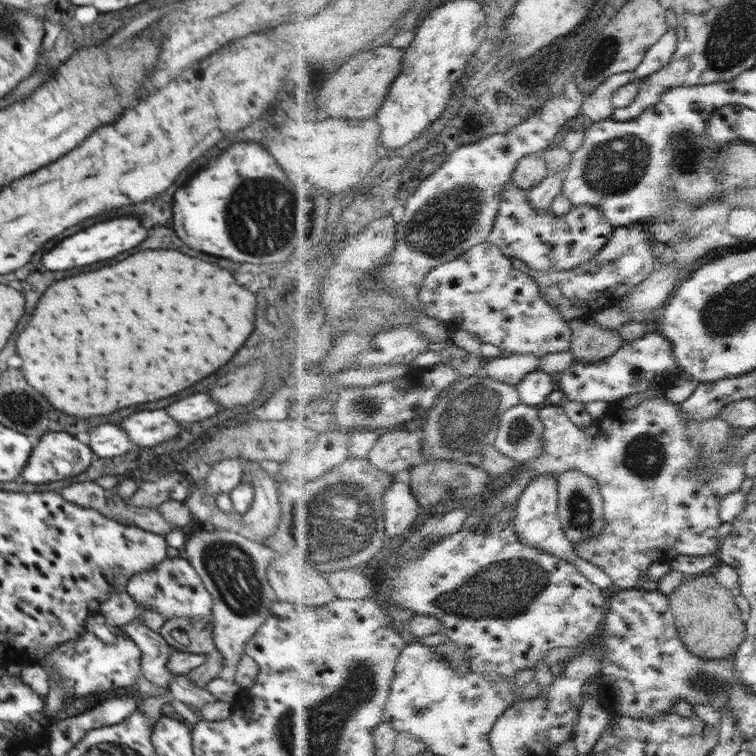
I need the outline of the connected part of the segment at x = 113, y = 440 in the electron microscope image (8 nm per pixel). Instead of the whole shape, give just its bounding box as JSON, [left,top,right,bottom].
[88,424,138,458]

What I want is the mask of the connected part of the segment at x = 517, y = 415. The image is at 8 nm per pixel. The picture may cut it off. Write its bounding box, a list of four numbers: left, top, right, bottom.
[496,402,545,465]

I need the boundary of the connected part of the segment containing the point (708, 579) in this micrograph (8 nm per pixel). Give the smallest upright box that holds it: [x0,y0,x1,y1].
[671,572,747,659]

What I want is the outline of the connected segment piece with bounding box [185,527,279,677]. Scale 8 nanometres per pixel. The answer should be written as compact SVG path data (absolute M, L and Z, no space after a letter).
M204 527L202 530L190 535L185 542L187 561L196 569L200 579L213 599L213 628L214 635L211 648L222 653L225 675L232 677L233 670L237 667L240 657L245 654L244 650L248 640L256 634L258 628L266 622L270 615L272 604L277 601L276 593L267 579L267 566L273 557L278 556L279 549L270 549L266 545L250 540L239 532L226 531Z

